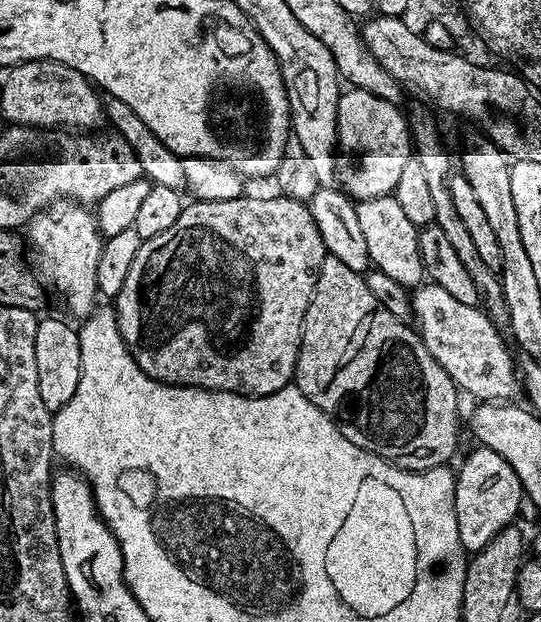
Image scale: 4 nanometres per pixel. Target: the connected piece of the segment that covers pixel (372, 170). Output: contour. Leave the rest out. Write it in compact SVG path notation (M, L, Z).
M357 87L345 90L338 101L338 113L336 114L336 142L338 151L348 158L352 168L340 175L343 190L353 200L377 199L383 195L391 195L398 185L398 176L406 166L406 161L413 158L414 148L410 134L410 123L400 112L397 104L378 97L373 91L363 91Z

